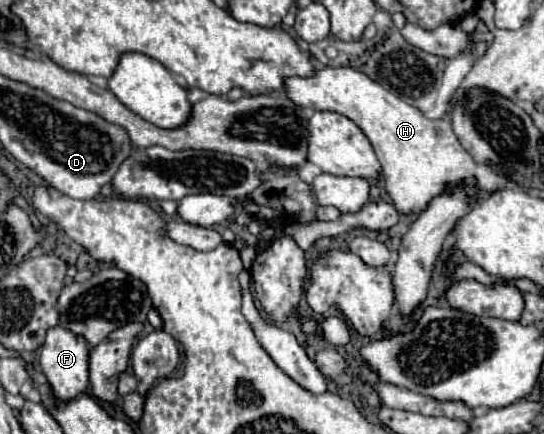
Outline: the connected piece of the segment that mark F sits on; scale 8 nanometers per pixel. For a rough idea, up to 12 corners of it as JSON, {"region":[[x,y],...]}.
{"region":[[55,326],[39,368],[53,396],[73,400],[89,386],[89,350]]}

